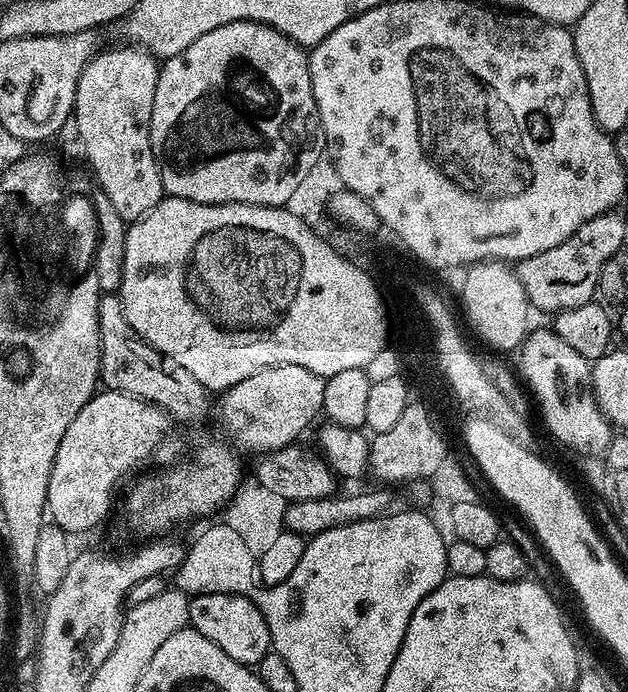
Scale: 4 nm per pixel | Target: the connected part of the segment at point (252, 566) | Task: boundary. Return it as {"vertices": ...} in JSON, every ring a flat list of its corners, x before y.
{"vertices":[[226,522,208,527,185,551,184,560,176,570,177,589,185,595,202,593,247,595,256,584,257,559]]}

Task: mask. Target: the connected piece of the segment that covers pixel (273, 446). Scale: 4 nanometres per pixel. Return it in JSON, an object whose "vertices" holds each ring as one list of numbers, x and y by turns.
{"vertices":[[274,366,266,370,258,370,258,374,250,374,242,382,238,382,233,388,228,389,219,397,218,404,224,407,224,428,245,448,248,452,263,454,278,451,293,442,299,441,299,436,316,420,316,415,321,415,324,403,325,377,318,374,310,374,310,370,302,366]]}

